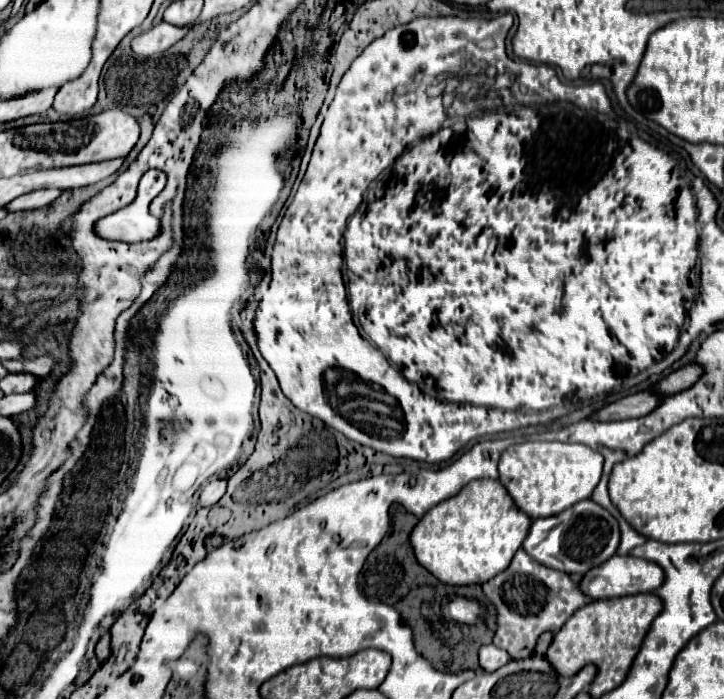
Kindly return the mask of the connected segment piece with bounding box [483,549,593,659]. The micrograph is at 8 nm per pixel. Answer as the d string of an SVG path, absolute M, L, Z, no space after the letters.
M523 549L515 553L509 569L483 583L483 593L497 609L497 633L493 637L493 643L505 649L511 659L527 659L529 655L533 655L537 639L545 631L551 631L555 635L565 625L569 615L593 601L579 589L577 583L571 581L567 573L549 569L533 561Z

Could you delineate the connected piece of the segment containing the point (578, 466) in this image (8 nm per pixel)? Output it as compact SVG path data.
M546 431L546 441L524 442L503 451L499 459L499 481L521 511L531 519L539 519L557 515L567 507L589 499L601 479L601 469L603 459L597 451L583 443L549 441L549 431Z

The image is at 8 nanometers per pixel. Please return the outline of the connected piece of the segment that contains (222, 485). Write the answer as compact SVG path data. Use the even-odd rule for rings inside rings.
M215 479L203 487L199 501L203 507L211 507L225 495L225 491L227 491L227 479Z

